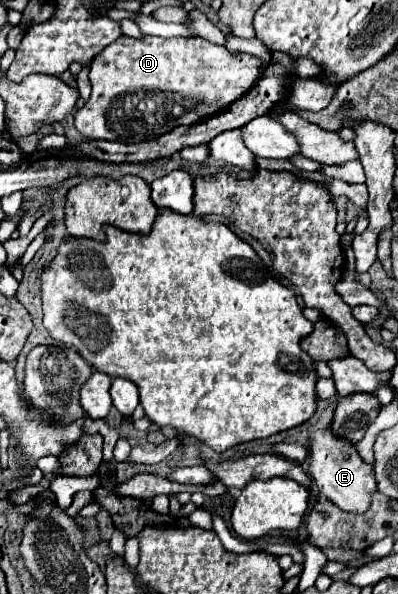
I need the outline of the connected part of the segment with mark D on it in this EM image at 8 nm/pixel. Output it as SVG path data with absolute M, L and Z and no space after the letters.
M120 36L92 60L92 96L76 112L74 124L88 140L134 144L160 138L176 126L190 126L232 104L252 88L258 68L258 58L230 54L224 46L198 36Z

